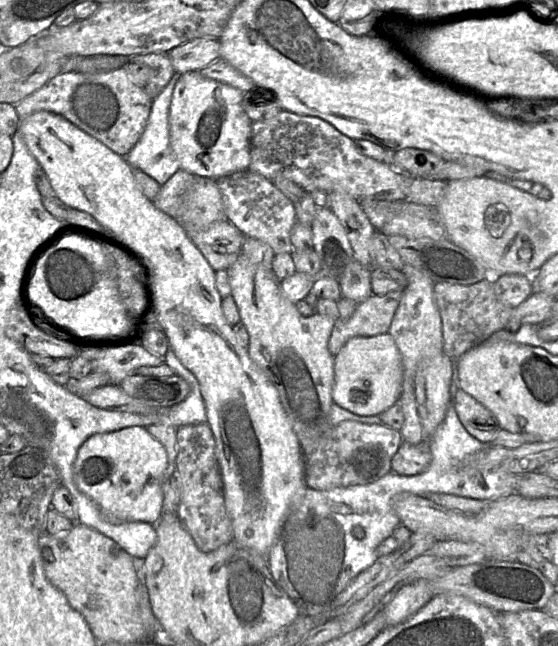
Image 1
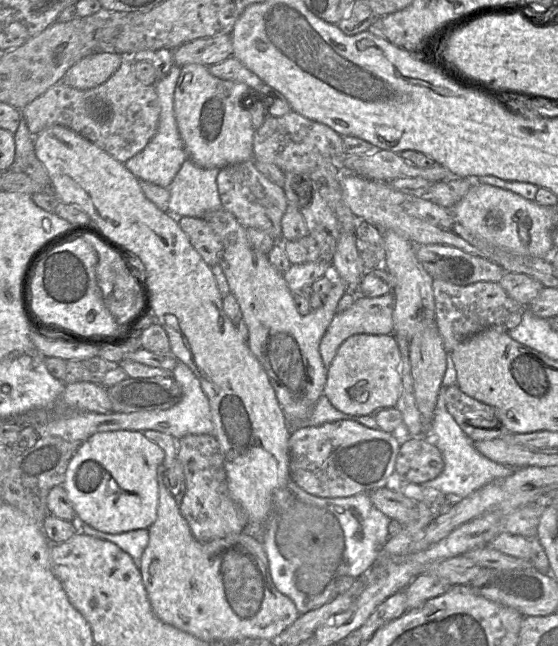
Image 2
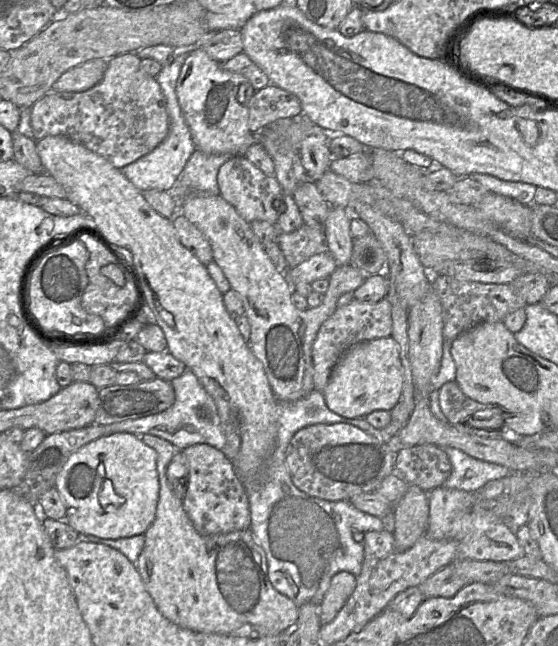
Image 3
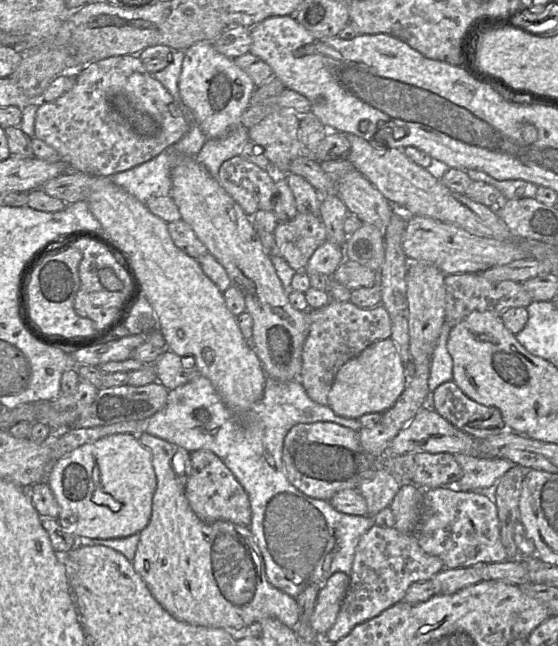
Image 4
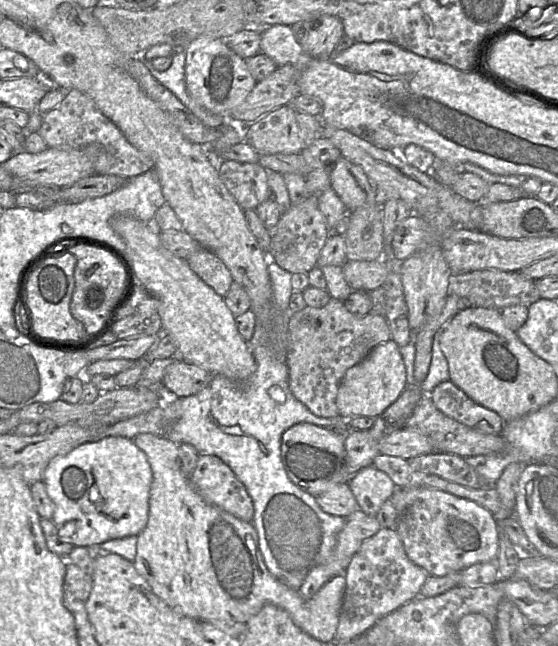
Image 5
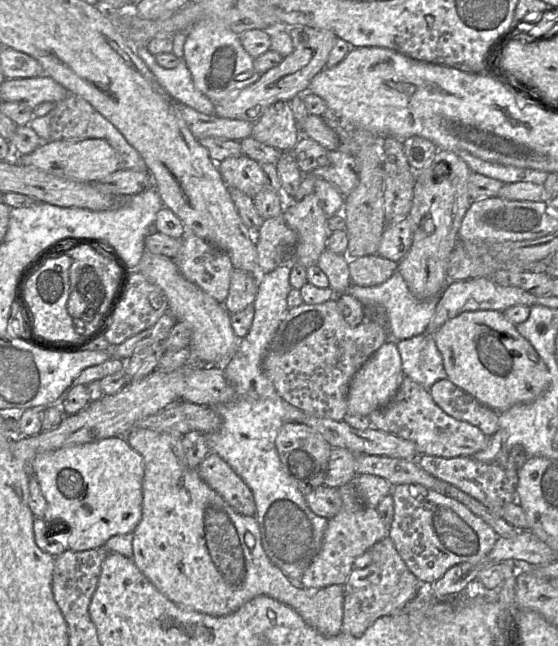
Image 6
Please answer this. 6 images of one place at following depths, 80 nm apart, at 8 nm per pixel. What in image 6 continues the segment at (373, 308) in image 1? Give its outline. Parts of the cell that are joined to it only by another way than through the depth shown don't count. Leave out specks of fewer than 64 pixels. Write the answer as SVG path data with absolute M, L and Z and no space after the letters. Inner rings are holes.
M335 297L322 304L302 304L296 308L288 310L283 321L280 323L274 336L272 337L266 353L262 361L262 367L266 376L273 383L275 390L282 397L295 408L316 417L332 419L335 421L343 420L347 415L347 395L350 381L354 374L362 367L362 365L379 349L379 347L389 339L389 333L380 325L370 322L362 321L356 327L349 326L342 318L338 311L338 306Z

